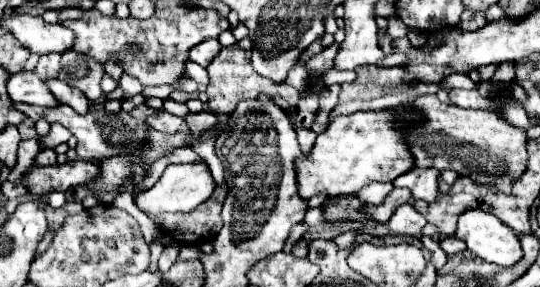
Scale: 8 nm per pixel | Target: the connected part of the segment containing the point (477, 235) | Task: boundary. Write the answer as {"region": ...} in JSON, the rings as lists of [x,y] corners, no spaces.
{"region":[[[470,209],[462,213],[458,217],[454,235],[462,239],[474,255],[488,263],[510,267],[522,257],[518,235],[500,223],[498,217],[482,209]]]}

